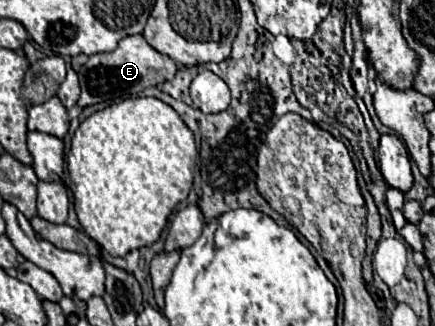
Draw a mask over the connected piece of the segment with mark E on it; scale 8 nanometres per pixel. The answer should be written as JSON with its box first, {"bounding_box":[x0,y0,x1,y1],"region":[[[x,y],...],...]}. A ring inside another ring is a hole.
{"bounding_box":[80,35,178,107],"region":[[[128,35],[120,41],[116,51],[110,53],[96,53],[92,55],[86,65],[80,69],[80,107],[88,107],[102,101],[120,101],[128,97],[138,97],[146,87],[160,85],[164,81],[174,79],[178,71],[178,65],[174,59],[166,57],[164,53],[158,53],[154,47],[146,43],[142,35]]]}

